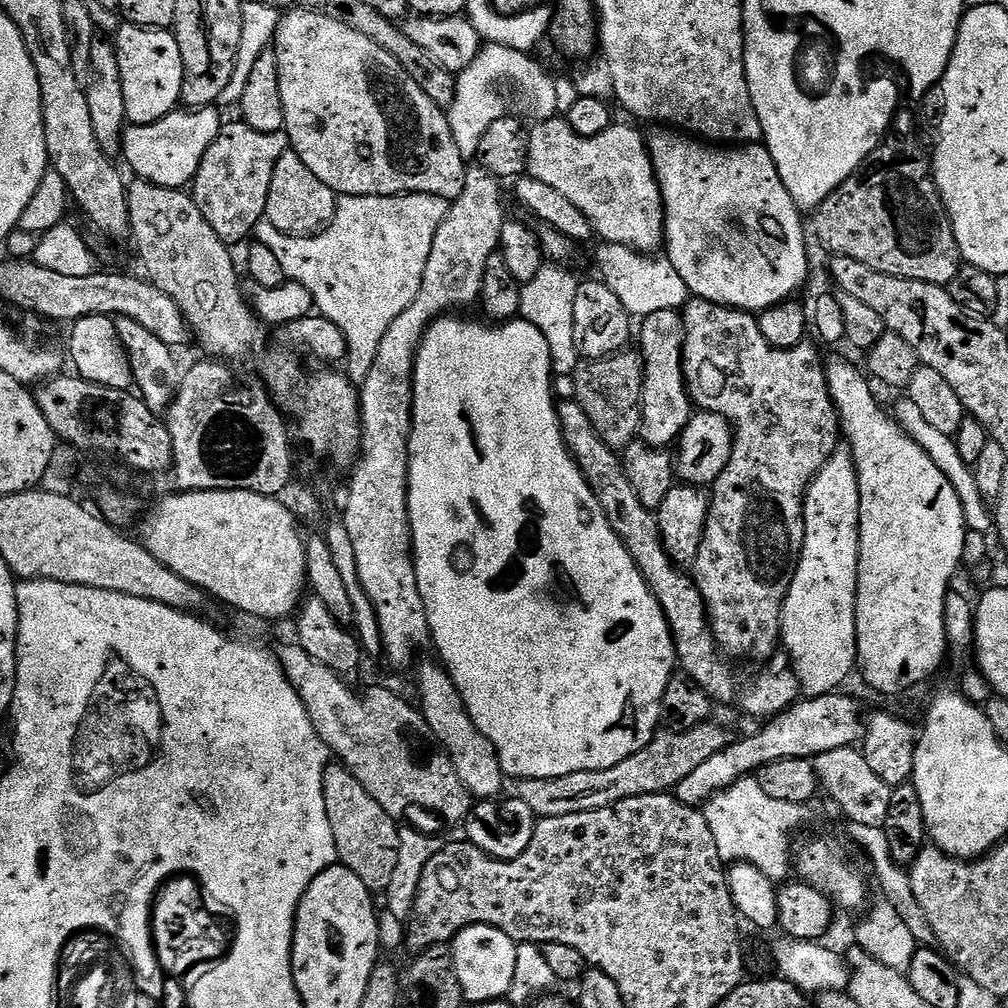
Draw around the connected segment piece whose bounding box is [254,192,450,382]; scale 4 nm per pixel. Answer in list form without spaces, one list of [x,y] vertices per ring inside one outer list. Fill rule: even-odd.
[[[409,192],[403,196],[340,196],[334,218],[314,236],[287,236],[267,218],[256,227],[255,239],[274,250],[278,262],[282,262],[285,277],[301,283],[313,296],[319,315],[342,330],[348,347],[346,372],[353,381],[363,382],[370,374],[370,366],[378,358],[378,346],[382,346],[390,322],[418,298],[426,258],[430,258],[430,246],[434,246],[434,234],[438,234],[438,226],[442,226],[449,207],[449,201],[425,192]]]

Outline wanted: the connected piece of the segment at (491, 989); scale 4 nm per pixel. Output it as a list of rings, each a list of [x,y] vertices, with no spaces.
[[[475,924],[457,934],[450,947],[458,982],[469,1005],[483,1006],[488,1000],[503,1000],[507,997],[514,982],[516,941],[494,926]]]

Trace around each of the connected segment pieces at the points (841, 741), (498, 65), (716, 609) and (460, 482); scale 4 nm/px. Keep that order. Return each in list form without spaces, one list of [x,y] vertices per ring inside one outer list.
[[[844,690],[801,698],[784,712],[771,717],[757,736],[748,736],[745,740],[733,739],[722,752],[714,754],[714,758],[706,758],[694,774],[678,782],[674,794],[683,804],[703,806],[714,794],[726,790],[743,776],[759,773],[760,768],[770,762],[778,762],[782,758],[812,760],[830,750],[859,745],[865,735],[865,721],[863,715],[860,717],[859,702],[847,696]]]
[[[485,43],[474,62],[460,72],[456,78],[455,99],[447,109],[451,133],[458,143],[459,153],[466,160],[479,155],[482,137],[487,127],[498,118],[507,115],[508,100],[500,92],[502,84],[515,84],[516,94],[525,108],[537,119],[553,120],[557,117],[560,94],[555,80],[533,55],[510,47],[498,46],[497,43]]]
[[[689,299],[682,309],[682,315],[684,317],[684,380],[688,383],[688,394],[697,409],[722,414],[722,418],[726,418],[732,425],[732,453],[730,460],[726,462],[726,468],[722,470],[722,474],[718,474],[715,484],[710,488],[706,530],[694,565],[694,579],[704,599],[704,608],[708,611],[708,623],[712,626],[712,633],[716,635],[717,645],[729,657],[749,656],[752,660],[767,662],[777,655],[782,644],[780,638],[782,606],[790,590],[790,582],[796,573],[800,551],[804,545],[804,496],[808,493],[812,479],[819,474],[822,466],[826,466],[828,459],[838,451],[839,444],[836,443],[841,443],[842,440],[840,415],[837,414],[836,403],[833,402],[828,392],[826,360],[820,357],[819,350],[811,342],[805,342],[793,348],[770,346],[770,342],[762,338],[759,319],[753,313],[743,312],[740,308],[728,308],[725,304],[715,304],[709,300]]]
[[[445,314],[432,321],[424,336],[420,340],[420,348],[416,352],[416,365],[412,371],[412,433],[408,439],[408,521],[412,527],[412,555],[416,561],[416,577],[418,578],[418,594],[422,594],[422,602],[426,606],[428,615],[428,630],[431,643],[436,643],[436,652],[439,663],[447,668],[452,676],[454,686],[462,698],[462,702],[468,708],[470,718],[474,718],[474,726],[490,738],[490,742],[496,748],[496,756],[505,777],[529,780],[530,778],[562,778],[562,774],[578,774],[582,770],[606,770],[610,766],[618,766],[618,762],[626,762],[630,754],[638,754],[652,741],[661,727],[660,707],[662,706],[662,694],[666,694],[666,686],[670,678],[678,668],[676,658],[676,642],[672,637],[672,631],[666,620],[666,614],[658,602],[656,595],[650,590],[646,578],[638,570],[638,566],[630,550],[622,542],[615,530],[610,526],[594,490],[586,482],[582,470],[576,465],[576,459],[572,457],[572,451],[568,449],[564,441],[564,434],[560,429],[560,419],[556,413],[558,407],[557,397],[552,397],[552,360],[550,346],[543,336],[542,330],[534,326],[530,321],[523,318],[515,318],[507,323],[497,323],[495,326],[484,324],[464,324],[460,314]]]

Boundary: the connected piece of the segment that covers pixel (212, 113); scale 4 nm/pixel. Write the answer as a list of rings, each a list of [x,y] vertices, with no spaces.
[[[214,106],[196,111],[180,108],[158,122],[127,125],[121,140],[121,151],[134,176],[156,186],[187,187],[195,179],[210,143],[223,128],[224,120],[217,110]]]

